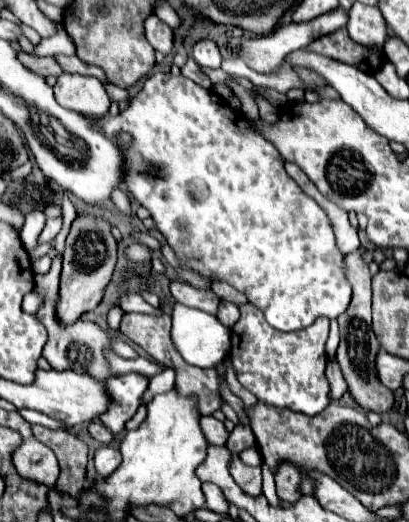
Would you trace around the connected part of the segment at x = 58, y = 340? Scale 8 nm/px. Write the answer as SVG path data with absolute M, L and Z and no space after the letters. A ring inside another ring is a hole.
M53 258L53 266L47 274L35 274L35 292L43 298L41 308L37 310L37 318L43 322L47 330L47 342L43 346L43 358L55 368L55 370L75 370L75 372L89 372L95 378L109 378L111 370L103 356L103 348L109 346L109 336L105 330L101 330L95 322L77 320L73 324L61 324L57 322L57 296L59 296L59 274L61 274L61 260Z

